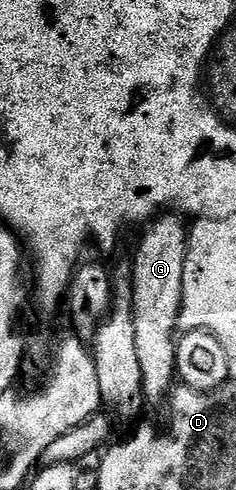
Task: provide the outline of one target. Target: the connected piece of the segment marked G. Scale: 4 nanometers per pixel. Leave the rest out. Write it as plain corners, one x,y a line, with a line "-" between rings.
161,214
144,225
137,253
131,259
133,269
133,313
135,314
135,347
139,354
139,370
143,372
143,390
146,401
164,401
175,384
177,376
177,340
173,332
178,331
177,318
183,302
183,266
189,249
187,224
180,215

